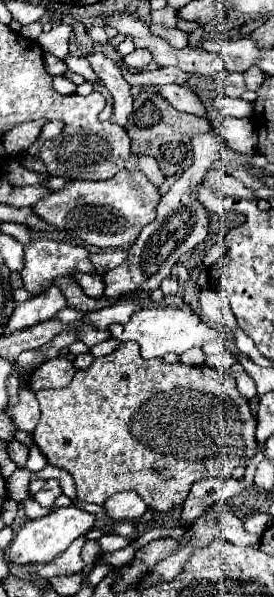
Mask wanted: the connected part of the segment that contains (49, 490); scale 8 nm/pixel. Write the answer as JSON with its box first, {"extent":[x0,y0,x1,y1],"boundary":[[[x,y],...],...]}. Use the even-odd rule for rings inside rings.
{"extent":[35,480,61,508],"boundary":[[[47,480],[47,482],[45,482],[45,488],[35,494],[35,500],[37,500],[41,506],[49,508],[49,506],[53,504],[53,500],[55,500],[59,494],[61,494],[59,480]]]}

